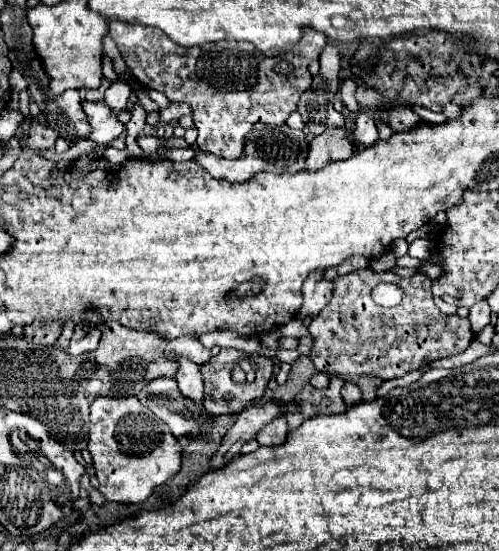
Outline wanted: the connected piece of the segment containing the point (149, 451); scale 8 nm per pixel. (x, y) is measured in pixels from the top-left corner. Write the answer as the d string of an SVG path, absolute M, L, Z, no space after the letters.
M97 397L91 403L91 429L89 429L89 445L87 445L95 475L99 479L99 491L107 501L115 503L141 503L145 501L155 487L163 485L169 477L173 477L181 469L181 445L167 429L163 421L159 421L137 397Z

